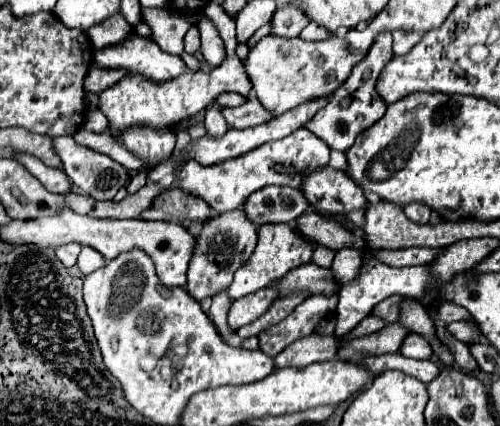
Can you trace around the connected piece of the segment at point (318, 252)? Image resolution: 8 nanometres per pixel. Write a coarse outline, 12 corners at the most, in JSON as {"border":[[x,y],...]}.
{"border":[[317,245],[311,261],[331,267],[335,251]]}

